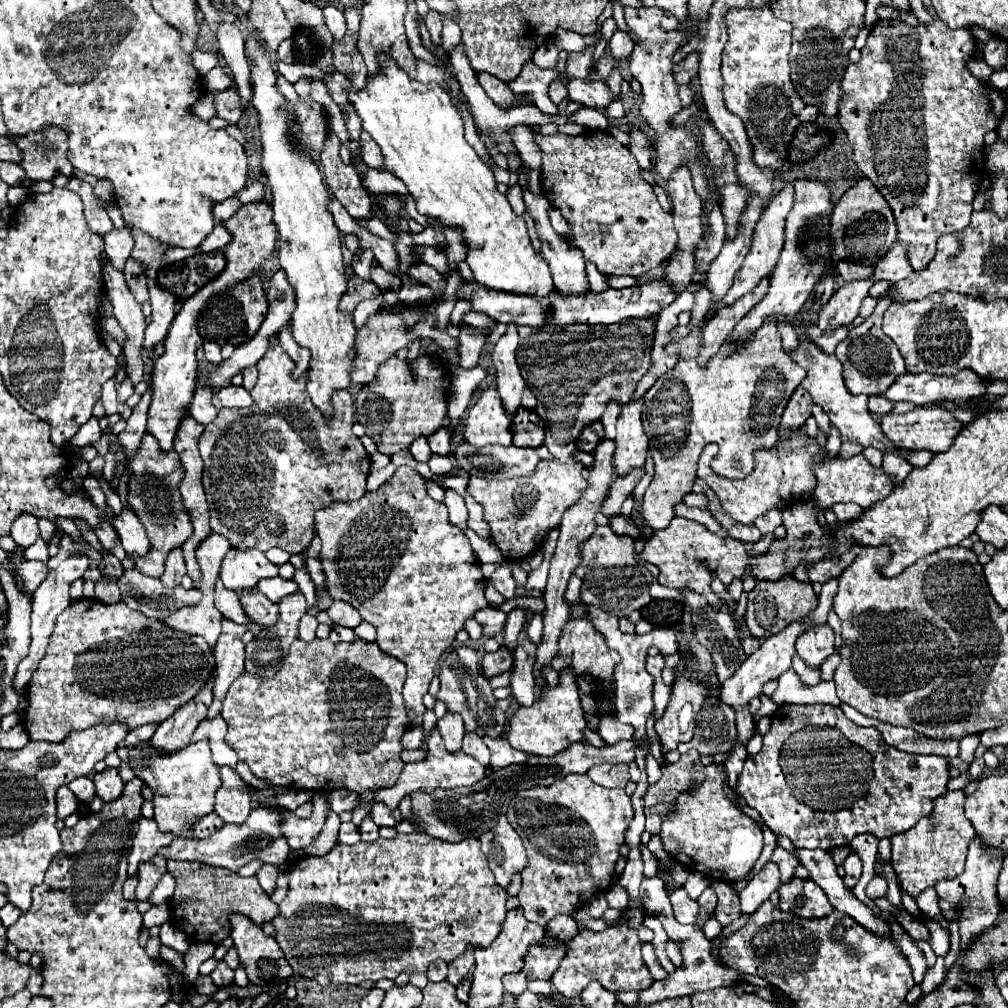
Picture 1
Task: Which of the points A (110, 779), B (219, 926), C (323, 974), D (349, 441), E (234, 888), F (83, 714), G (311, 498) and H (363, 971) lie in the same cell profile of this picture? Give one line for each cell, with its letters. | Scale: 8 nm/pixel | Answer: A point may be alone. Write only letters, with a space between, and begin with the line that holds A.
A
B E
C H
D G
F

